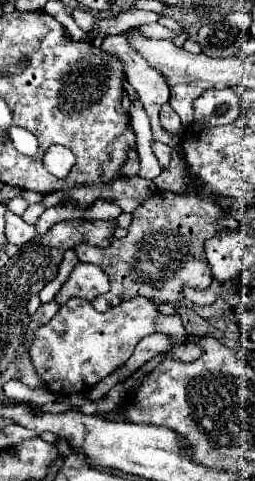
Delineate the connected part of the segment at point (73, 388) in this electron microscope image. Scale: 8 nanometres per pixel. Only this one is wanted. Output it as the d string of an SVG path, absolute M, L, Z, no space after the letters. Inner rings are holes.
M144 297L128 299L104 313L98 313L90 301L72 299L42 327L34 331L34 343L30 359L52 393L70 395L92 389L106 375L116 371L132 355L136 343L150 333L166 333L174 339L174 345L186 341L186 331L178 315L160 315L156 305Z

